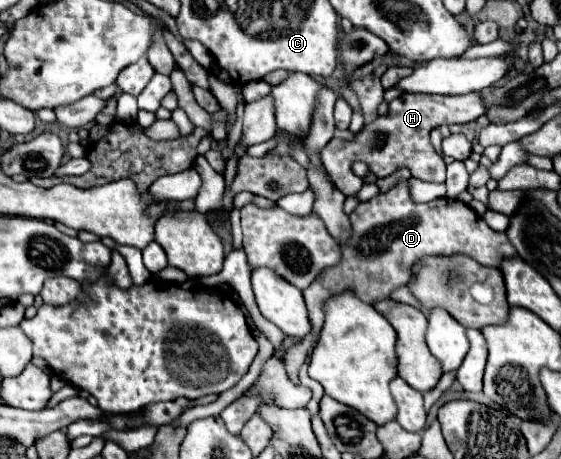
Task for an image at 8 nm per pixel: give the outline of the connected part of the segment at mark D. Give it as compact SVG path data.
M406 183L396 185L388 193L376 195L374 199L360 203L354 213L350 213L350 221L354 237L348 245L342 245L342 261L334 267L324 269L316 277L316 281L312 281L312 285L302 291L312 329L306 337L280 353L284 369L292 383L300 383L298 371L306 361L308 349L312 347L316 333L322 329L322 303L328 297L352 289L366 303L382 301L390 297L394 289L410 283L410 279L414 277L414 265L424 257L466 255L486 267L496 269L500 269L504 259L516 257L516 249L508 245L508 237L490 229L474 209L458 199L448 197L434 199L430 203L414 203L408 195Z

